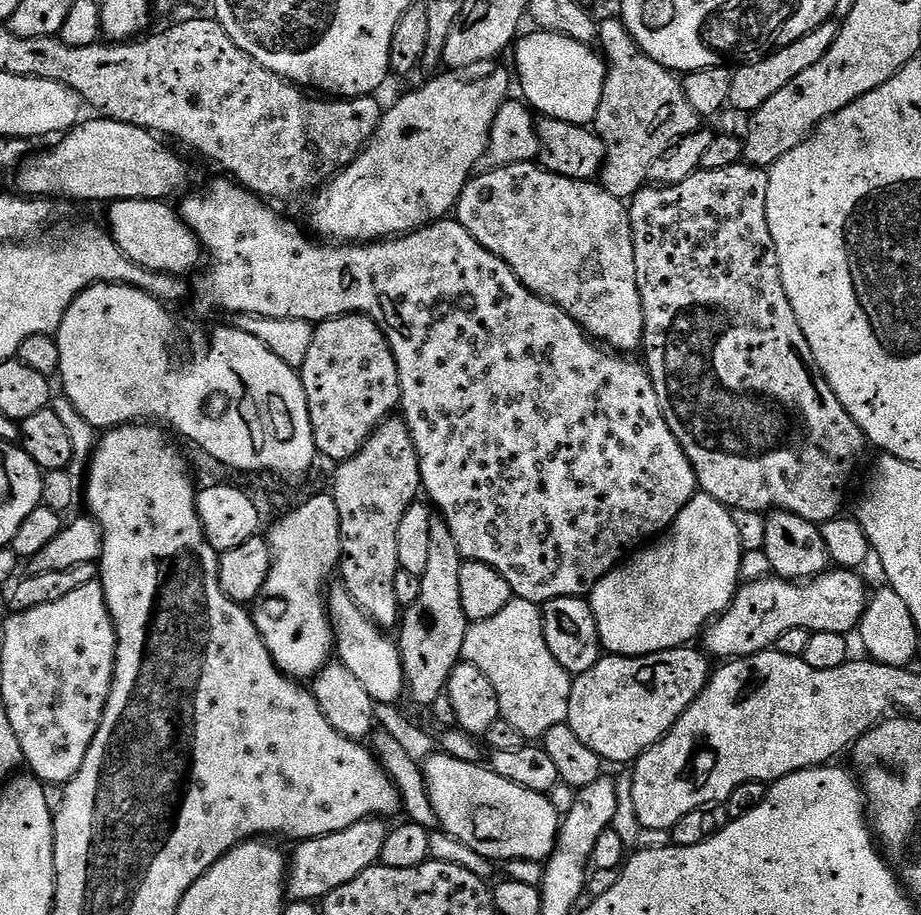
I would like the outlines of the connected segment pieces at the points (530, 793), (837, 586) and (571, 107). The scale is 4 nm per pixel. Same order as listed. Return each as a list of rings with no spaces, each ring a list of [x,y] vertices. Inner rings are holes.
[[[436,750],[423,761],[425,786],[439,827],[488,860],[547,861],[560,835],[561,813],[543,792],[506,782],[483,763],[462,762]]]
[[[829,570],[803,582],[781,580],[768,574],[765,580],[752,580],[737,587],[732,604],[704,629],[702,648],[709,657],[721,656],[719,659],[727,662],[769,651],[786,630],[804,628],[810,634],[848,634],[864,617],[869,599],[870,592],[864,589],[863,578],[852,570]]]
[[[532,30],[529,36],[523,36],[514,44],[516,72],[520,75],[520,88],[525,96],[523,99],[541,117],[567,124],[591,125],[602,102],[605,61],[597,53],[596,57],[588,49],[591,47],[587,43],[560,36],[557,32]]]

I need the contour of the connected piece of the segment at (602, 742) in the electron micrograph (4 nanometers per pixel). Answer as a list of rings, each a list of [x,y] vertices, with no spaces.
[[[685,646],[682,648],[671,648],[670,650],[662,650],[654,654],[646,654],[645,656],[614,656],[611,654],[601,655],[600,661],[593,668],[586,670],[582,675],[575,677],[572,681],[572,689],[570,690],[570,706],[568,707],[567,723],[574,730],[574,734],[578,736],[586,744],[590,746],[590,750],[594,750],[594,754],[600,756],[601,761],[612,764],[628,764],[631,765],[645,752],[650,746],[654,746],[665,734],[674,726],[674,722],[678,722],[678,718],[682,713],[691,706],[694,698],[698,698],[698,694],[708,684],[710,675],[709,657],[703,651],[697,650],[695,647]]]

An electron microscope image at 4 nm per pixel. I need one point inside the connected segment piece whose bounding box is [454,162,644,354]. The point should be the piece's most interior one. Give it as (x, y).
(569, 241)

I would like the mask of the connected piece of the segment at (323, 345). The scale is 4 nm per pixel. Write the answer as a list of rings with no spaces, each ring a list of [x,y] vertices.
[[[353,314],[351,316],[336,316],[333,320],[321,320],[312,329],[312,341],[310,342],[310,350],[306,353],[306,362],[299,368],[300,381],[306,390],[306,402],[308,403],[308,413],[310,414],[310,426],[314,434],[314,442],[316,443],[316,451],[321,457],[324,456],[328,460],[336,460],[335,462],[343,462],[349,460],[351,456],[356,456],[360,452],[365,441],[372,436],[372,432],[377,426],[393,415],[392,407],[395,409],[400,403],[400,375],[398,374],[398,366],[394,362],[392,352],[388,349],[388,340],[384,337],[380,328],[366,314]]]

